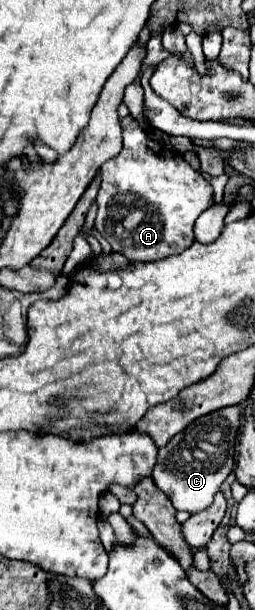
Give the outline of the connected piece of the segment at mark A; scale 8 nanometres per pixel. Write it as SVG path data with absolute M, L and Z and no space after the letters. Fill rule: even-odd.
M131 115L121 119L121 127L121 153L101 165L95 227L111 243L113 253L121 253L129 261L159 261L181 253L195 241L193 225L213 203L213 187L177 153L157 151L153 139Z

